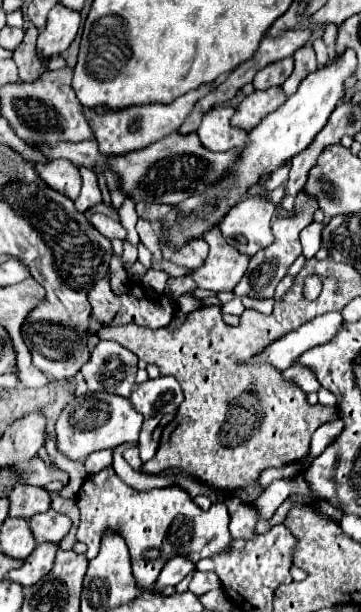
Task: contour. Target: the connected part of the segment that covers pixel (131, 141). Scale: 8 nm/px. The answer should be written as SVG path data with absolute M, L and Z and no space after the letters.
M203 84L191 92L187 92L185 96L177 98L173 104L143 104L143 106L133 106L133 108L121 108L121 110L111 110L105 116L93 116L93 112L85 112L89 116L89 122L93 124L93 132L95 138L99 142L99 150L103 154L127 154L127 152L135 152L135 150L143 150L149 144L177 132L177 128L183 124L183 120L189 116L189 112L193 110L193 106L207 96L209 92L213 92L217 86L215 84Z

